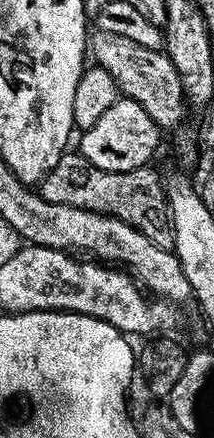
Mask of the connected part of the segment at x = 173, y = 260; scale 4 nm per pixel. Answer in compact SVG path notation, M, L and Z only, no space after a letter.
M40 195L37 198L37 213L25 223L25 229L22 229L18 236L32 245L78 251L80 254L90 255L100 262L110 263L127 271L133 269L136 273L134 276L156 298L166 299L172 303L192 300L191 284L185 275L185 267L181 267L179 256L170 249L157 247L157 243L153 243L149 235L141 235L137 227L125 223L120 217L109 217L105 213L94 213L88 209L78 209L61 203L49 203Z

